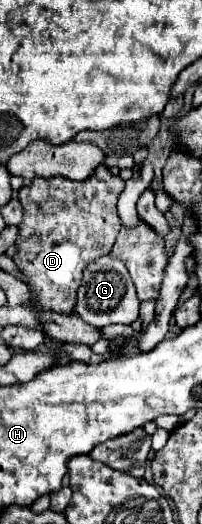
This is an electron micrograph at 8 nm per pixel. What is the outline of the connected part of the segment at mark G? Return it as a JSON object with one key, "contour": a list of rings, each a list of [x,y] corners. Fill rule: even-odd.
{"contour":[[[102,256],[90,262],[82,272],[82,286],[78,288],[76,298],[76,314],[94,328],[104,328],[108,324],[132,324],[138,318],[140,300],[136,296],[132,278],[122,260]]]}

